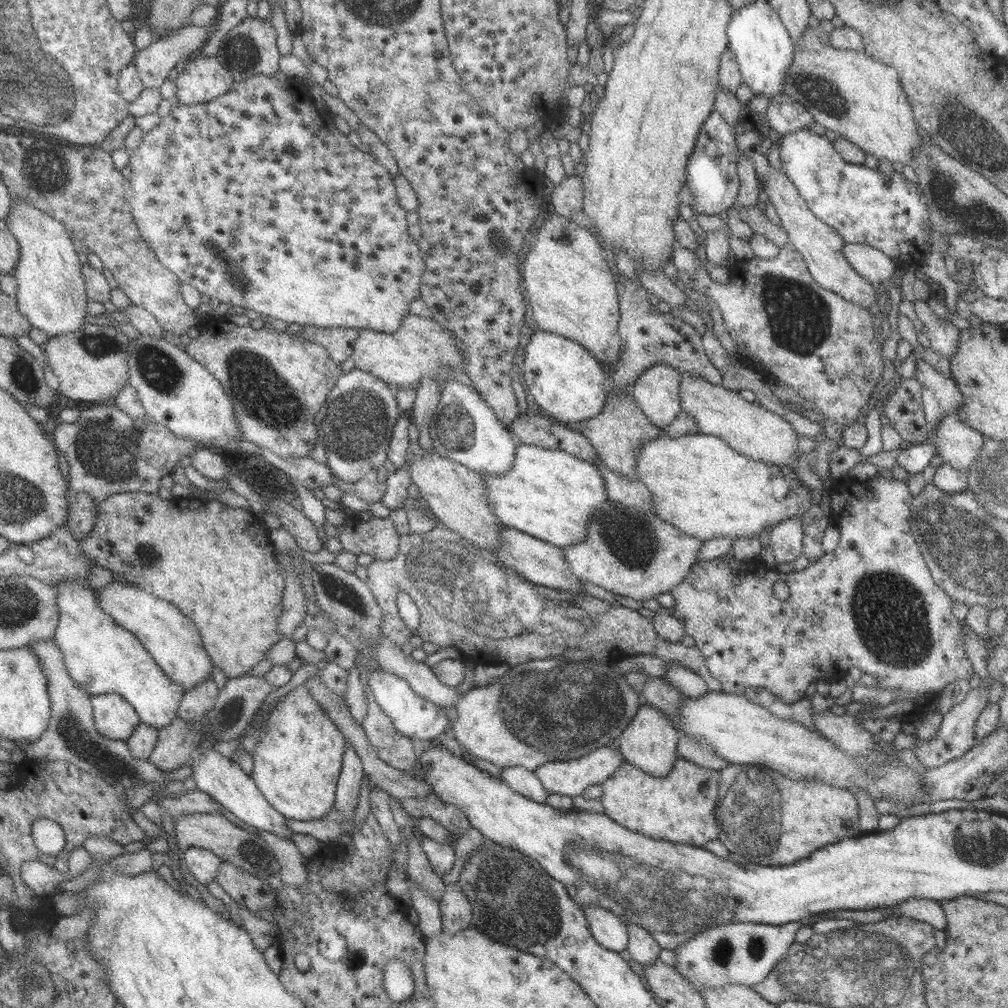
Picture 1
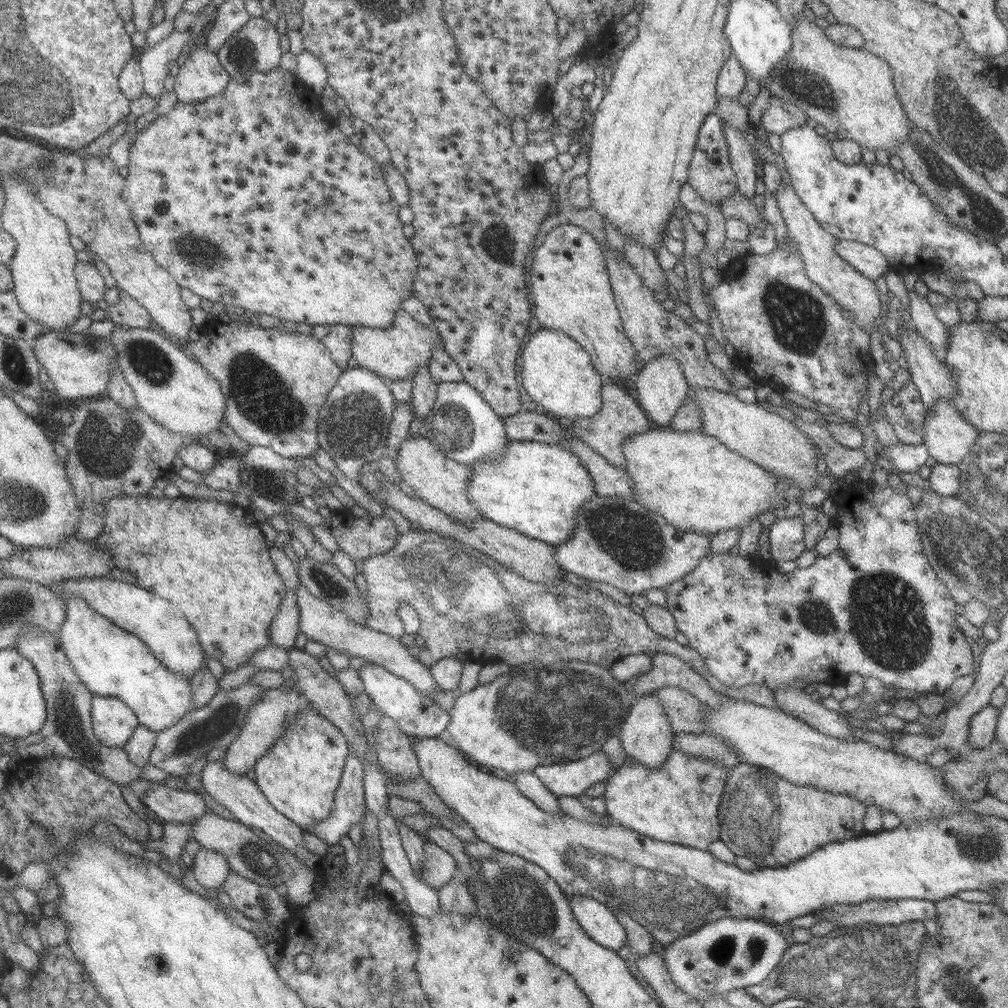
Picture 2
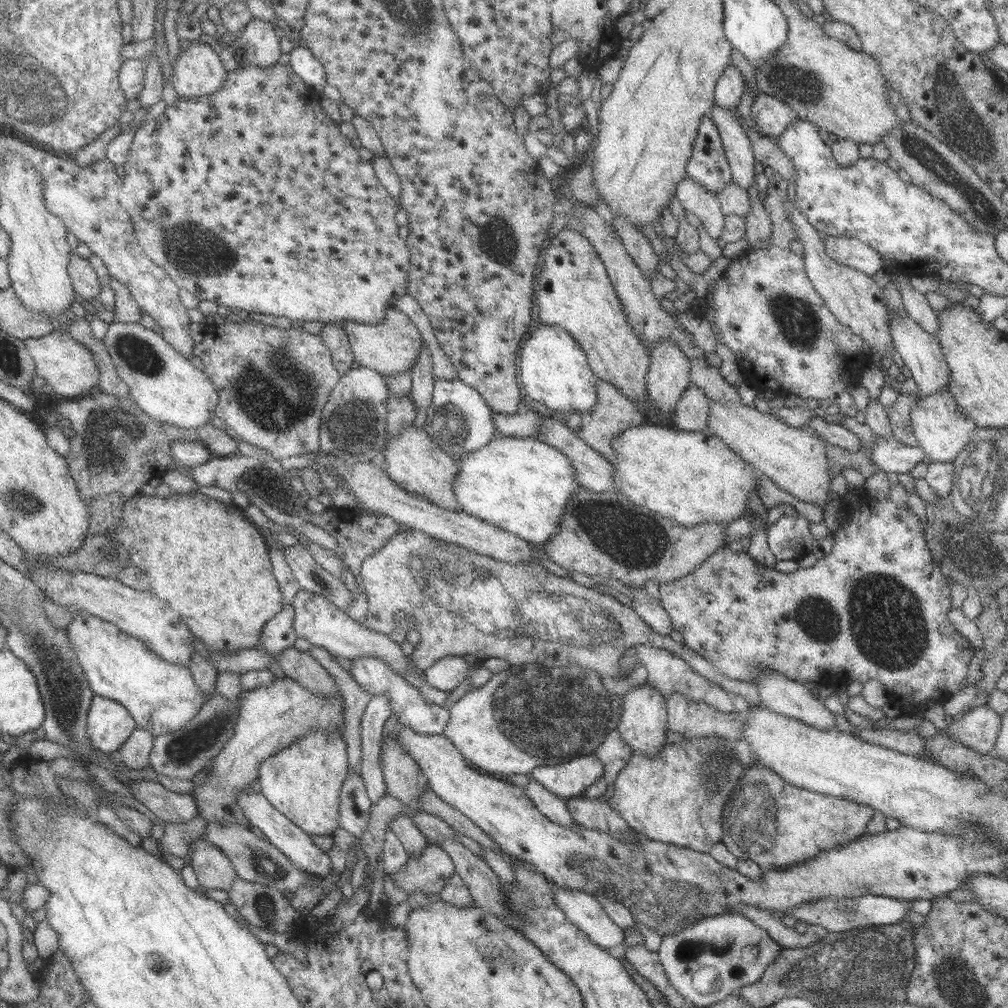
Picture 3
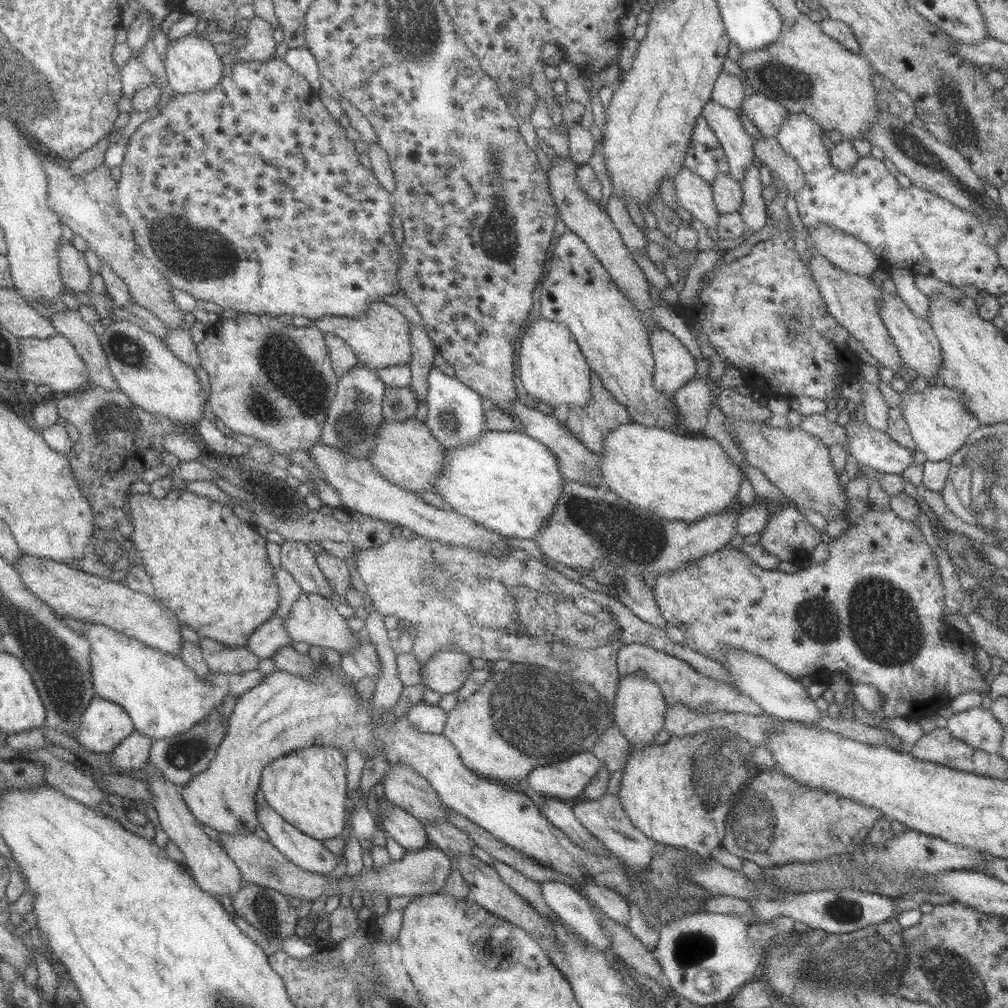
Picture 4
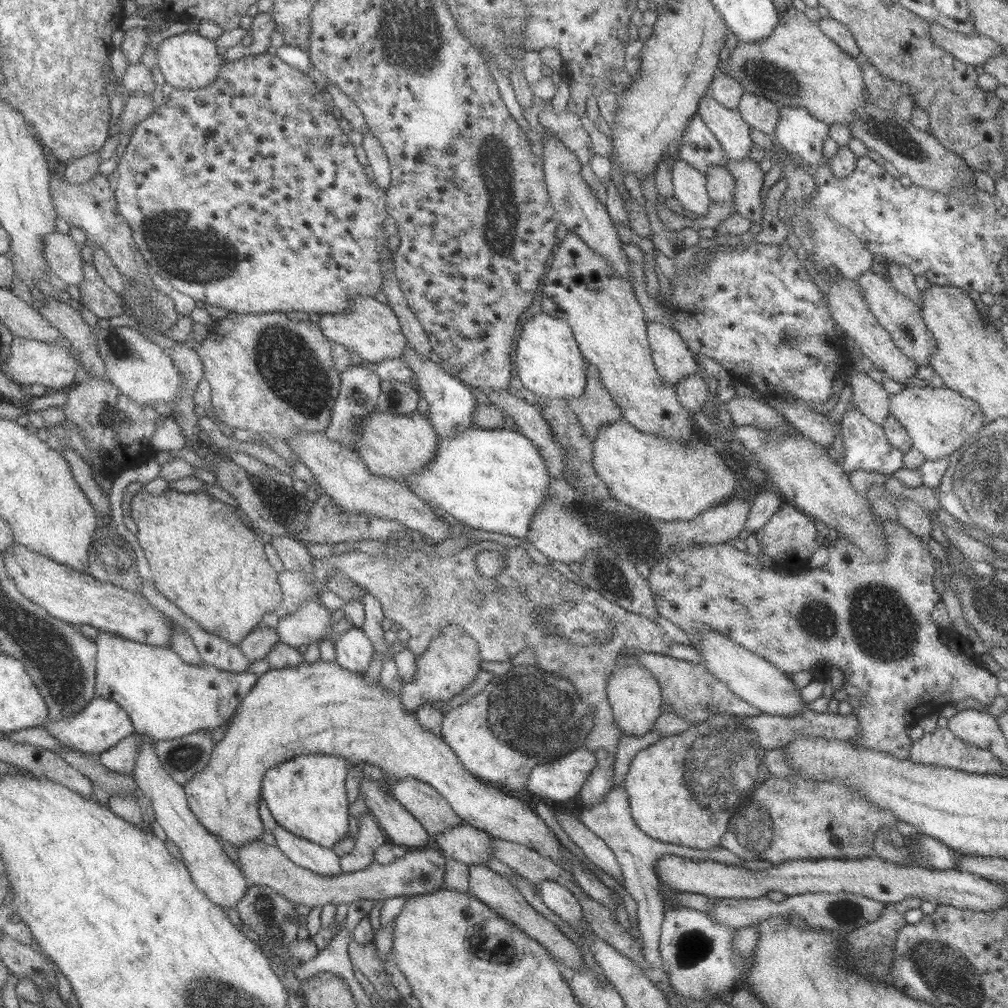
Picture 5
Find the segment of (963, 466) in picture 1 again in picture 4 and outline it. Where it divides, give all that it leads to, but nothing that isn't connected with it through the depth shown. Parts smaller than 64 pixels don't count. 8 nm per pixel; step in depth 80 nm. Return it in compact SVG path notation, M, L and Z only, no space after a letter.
M944 384L926 387L922 391L904 391L901 393L899 407L908 423L917 449L931 462L949 460L968 440L968 437L982 424L966 406L960 392Z

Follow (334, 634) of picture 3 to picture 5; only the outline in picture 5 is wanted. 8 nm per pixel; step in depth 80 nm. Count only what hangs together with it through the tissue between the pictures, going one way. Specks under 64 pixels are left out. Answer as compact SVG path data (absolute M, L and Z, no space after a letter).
M317 598L309 600L296 612L279 619L275 631L280 642L293 647L318 643L320 639L328 636L330 626L333 624L330 624L331 618L332 611L326 609Z

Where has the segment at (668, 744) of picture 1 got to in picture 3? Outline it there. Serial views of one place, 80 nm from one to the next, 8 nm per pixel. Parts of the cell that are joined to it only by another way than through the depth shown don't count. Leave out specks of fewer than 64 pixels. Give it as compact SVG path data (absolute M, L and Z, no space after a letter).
M647 682L622 696L624 702L622 702L622 714L617 731L634 752L653 757L668 744L669 729L665 697L656 688L649 686Z

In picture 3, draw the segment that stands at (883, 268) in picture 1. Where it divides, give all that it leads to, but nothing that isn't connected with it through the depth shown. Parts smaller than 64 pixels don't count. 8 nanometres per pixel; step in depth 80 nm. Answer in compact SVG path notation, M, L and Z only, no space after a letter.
M823 235L826 255L836 263L873 276L883 266L882 256L861 240Z

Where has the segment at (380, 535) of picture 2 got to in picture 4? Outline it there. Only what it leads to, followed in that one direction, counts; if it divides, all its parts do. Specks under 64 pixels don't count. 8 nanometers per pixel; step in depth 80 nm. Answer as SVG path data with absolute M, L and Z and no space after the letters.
M261 499L255 501L243 501L243 505L249 508L250 512L253 512L252 523L254 526L264 526L266 532L278 532L284 538L292 538L292 540L307 542L319 542L320 540L334 540L334 542L353 542L355 546L354 555L350 555L350 559L346 561L349 564L351 577L353 580L353 586L360 593L364 593L367 590L367 586L363 583L363 578L358 574L355 569L355 556L363 550L380 546L385 542L388 542L398 532L399 527L394 523L389 523L378 518L372 518L364 514L360 514L355 510L350 510L342 505L330 506L322 503L319 509L310 509L306 516L296 520L296 522L284 522L284 519L280 519L269 513L268 510L262 505Z

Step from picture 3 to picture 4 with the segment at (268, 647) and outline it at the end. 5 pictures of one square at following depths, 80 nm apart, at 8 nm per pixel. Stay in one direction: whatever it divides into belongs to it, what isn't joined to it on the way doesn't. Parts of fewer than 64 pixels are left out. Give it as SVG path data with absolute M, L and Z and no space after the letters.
M274 616L258 626L248 637L246 647L261 660L272 659L281 646L290 644L291 638L284 628L283 617Z

